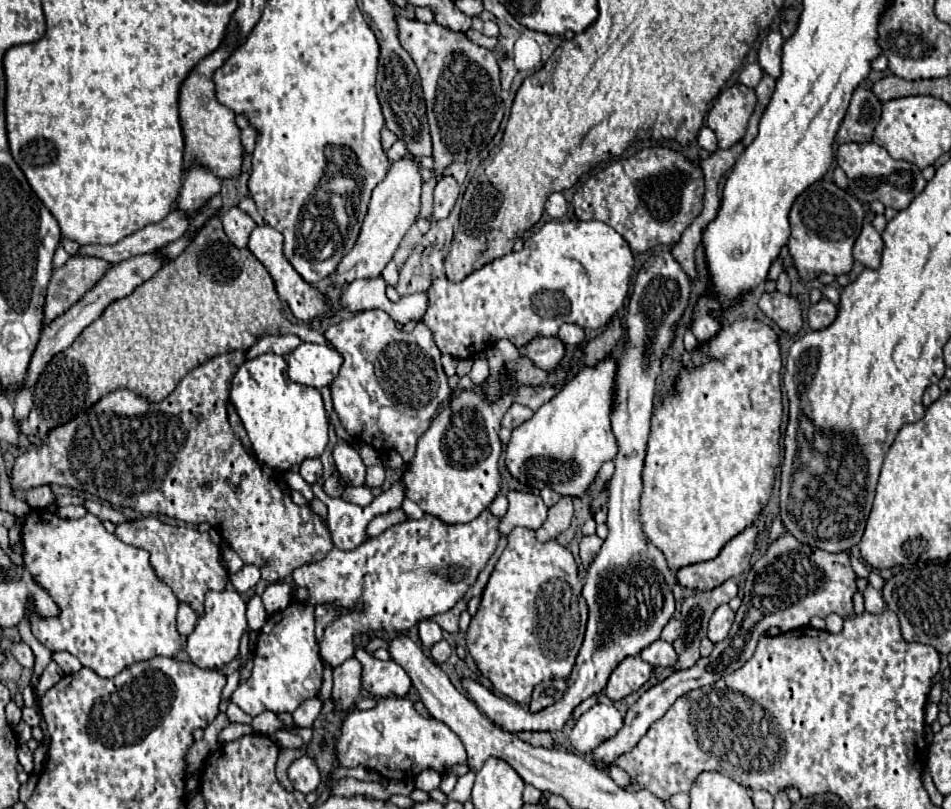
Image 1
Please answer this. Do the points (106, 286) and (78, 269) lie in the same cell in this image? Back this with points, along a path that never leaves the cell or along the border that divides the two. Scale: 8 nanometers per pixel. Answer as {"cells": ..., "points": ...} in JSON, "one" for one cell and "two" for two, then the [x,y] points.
{"cells":"two","points":[[44,324],[54,321],[55,317],[59,317],[69,307],[77,303],[107,273],[112,264]]}

